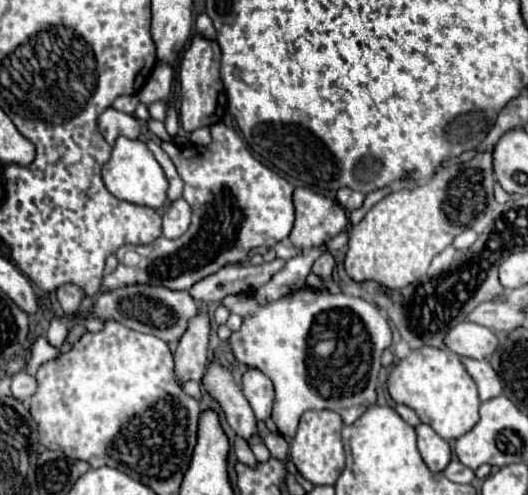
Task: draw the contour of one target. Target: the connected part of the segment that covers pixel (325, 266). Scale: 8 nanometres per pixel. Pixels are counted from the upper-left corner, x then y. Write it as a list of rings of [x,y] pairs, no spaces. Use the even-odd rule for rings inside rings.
[[[324,252],[312,266],[312,272],[320,278],[328,278],[332,274],[332,270],[334,270],[334,256],[330,252]]]

